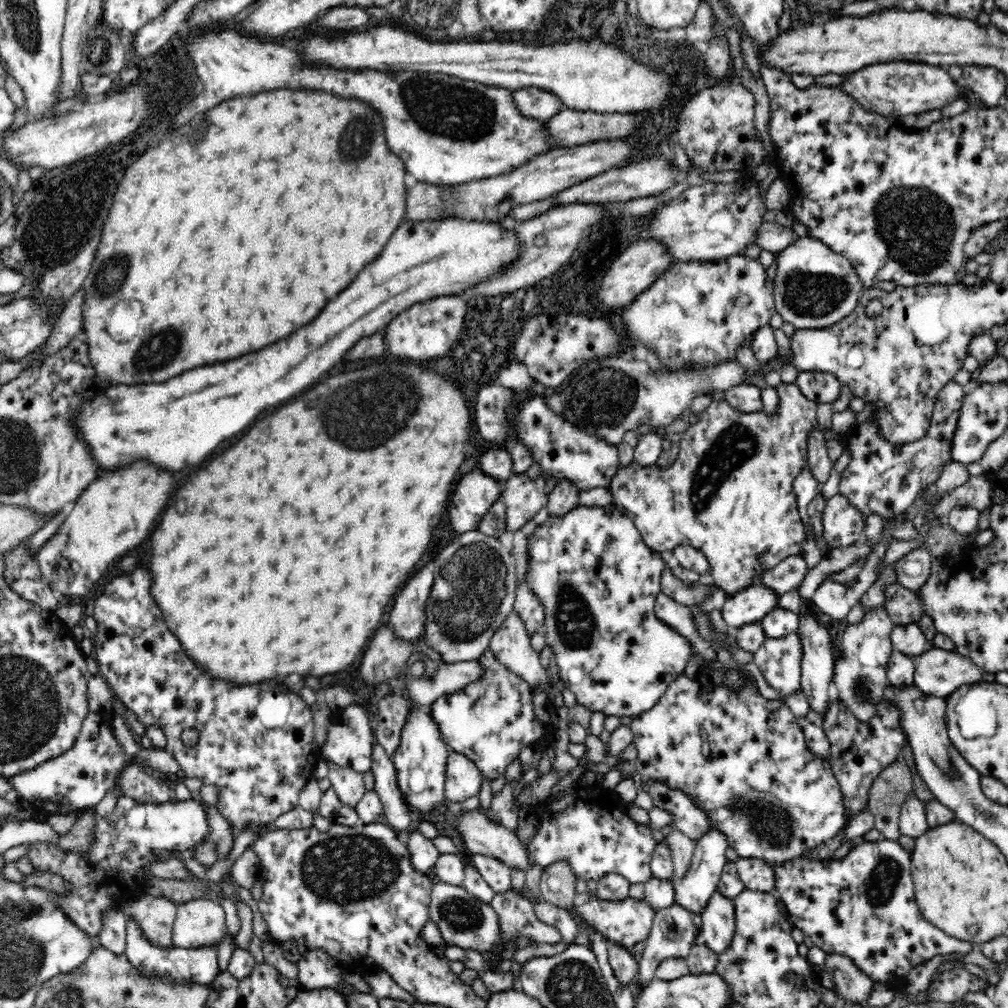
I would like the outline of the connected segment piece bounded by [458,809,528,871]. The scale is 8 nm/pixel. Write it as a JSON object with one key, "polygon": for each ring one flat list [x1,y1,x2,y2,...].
{"polygon":[[474,809,460,818,458,830,464,830,464,842,472,855,483,854,504,862,509,867,528,868,528,853,514,831,490,819,486,811]]}

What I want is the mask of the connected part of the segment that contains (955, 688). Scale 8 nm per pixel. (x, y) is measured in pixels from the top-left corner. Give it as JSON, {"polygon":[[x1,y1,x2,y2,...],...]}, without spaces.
{"polygon":[[932,647,911,659,915,664,914,684,924,694,946,698,959,695,967,685,982,681,982,671,957,651]]}

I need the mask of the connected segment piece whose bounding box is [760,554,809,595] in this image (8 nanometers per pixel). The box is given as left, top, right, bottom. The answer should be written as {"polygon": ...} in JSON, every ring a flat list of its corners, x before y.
{"polygon":[[802,554,786,558,772,570,761,576,761,584,777,592,778,595,786,594,788,590,796,588,809,572]]}

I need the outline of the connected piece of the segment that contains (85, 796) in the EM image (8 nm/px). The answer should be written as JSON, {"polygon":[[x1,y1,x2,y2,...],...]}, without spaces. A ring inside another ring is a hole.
{"polygon":[[89,711,82,722,80,734,70,750,63,752,52,760,39,764,38,768,34,768,30,772,18,774,8,780,10,780,10,784,13,784,15,790,18,791,22,803,28,808,40,810,49,815,70,814,70,812,85,810,98,804,104,794,115,785,120,771,127,764,126,759,126,753,122,745,117,742,117,738,113,734,110,716,105,712,96,713]]}

